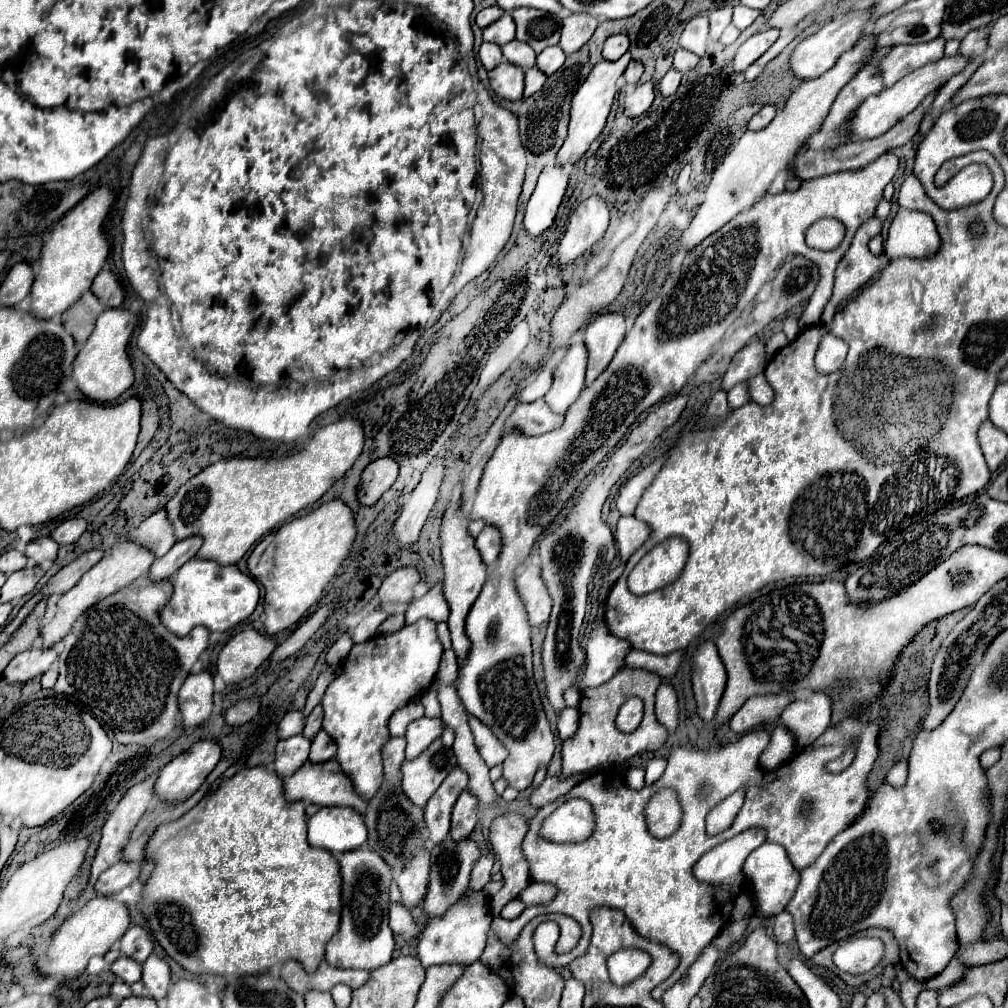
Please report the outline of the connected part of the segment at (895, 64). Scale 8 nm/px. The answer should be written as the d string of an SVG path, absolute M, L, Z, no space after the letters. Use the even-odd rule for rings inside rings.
M935 38L925 44L915 44L915 46L895 46L891 54L885 56L879 64L885 86L895 84L911 70L917 70L929 62L943 58L943 48L945 48L945 40L941 38Z

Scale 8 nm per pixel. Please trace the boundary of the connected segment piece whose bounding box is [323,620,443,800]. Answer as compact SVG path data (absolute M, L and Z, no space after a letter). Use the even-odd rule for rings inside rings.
M419 620L411 626L403 626L399 632L387 634L387 636L373 636L371 640L363 644L355 644L343 664L341 674L331 682L323 696L323 708L325 708L325 718L323 718L323 730L337 742L337 762L345 770L345 774L353 780L355 790L363 798L371 798L379 786L383 784L383 762L381 762L381 752L379 748L387 742L389 730L387 722L395 710L399 710L403 704L413 700L421 690L427 690L435 678L435 672L439 668L439 660L443 654L443 646L437 640L435 632L435 622L431 620Z

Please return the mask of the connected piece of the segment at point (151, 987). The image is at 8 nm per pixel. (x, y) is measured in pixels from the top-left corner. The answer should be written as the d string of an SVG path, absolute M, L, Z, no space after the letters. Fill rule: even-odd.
M151 954L145 962L143 962L143 984L145 984L145 994L155 998L155 1000L161 1000L165 998L167 990L169 990L169 984L171 984L171 974L169 974L169 964Z

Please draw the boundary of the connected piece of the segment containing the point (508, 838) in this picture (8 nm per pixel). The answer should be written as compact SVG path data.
M515 812L501 814L491 822L489 842L493 842L493 852L501 862L501 872L505 878L501 890L491 898L491 912L495 912L495 916L529 884L527 862L521 854L521 842L525 832L527 818Z

